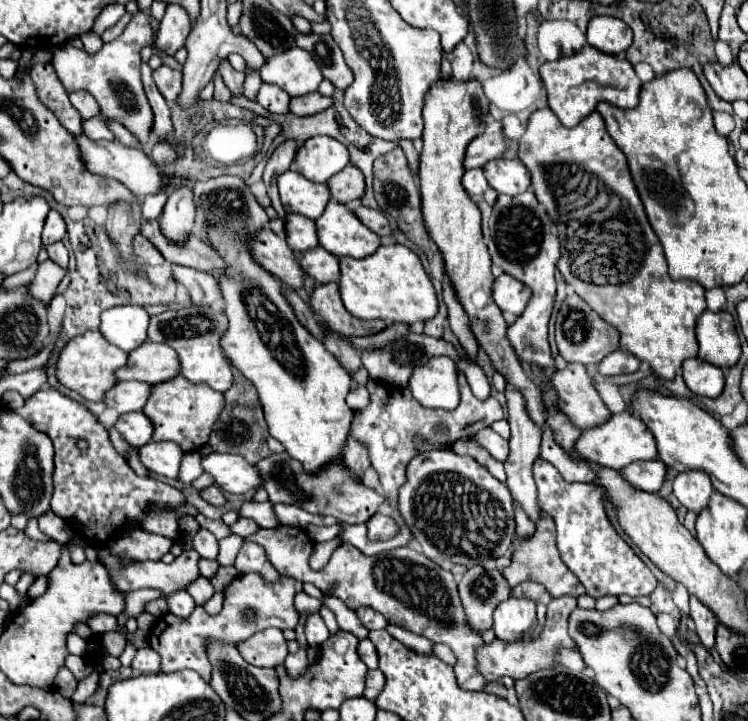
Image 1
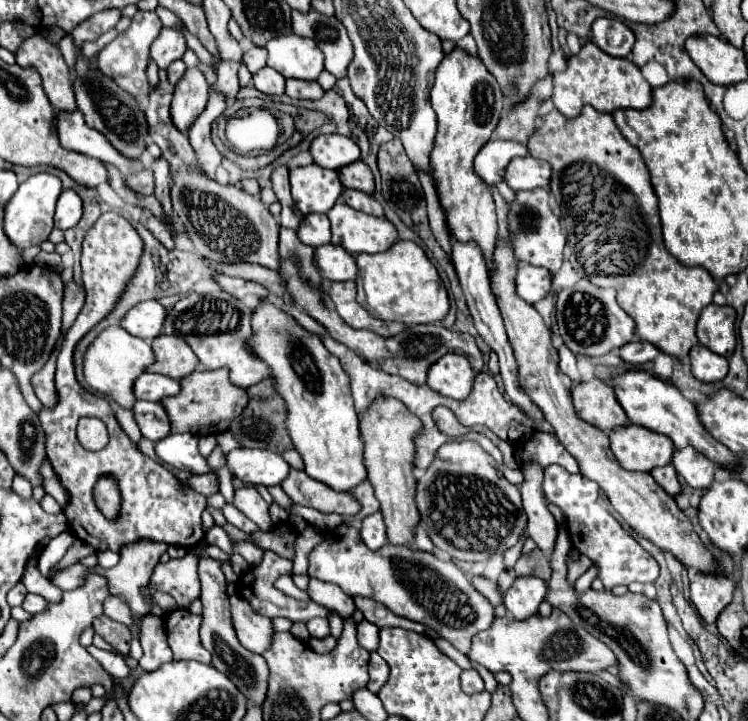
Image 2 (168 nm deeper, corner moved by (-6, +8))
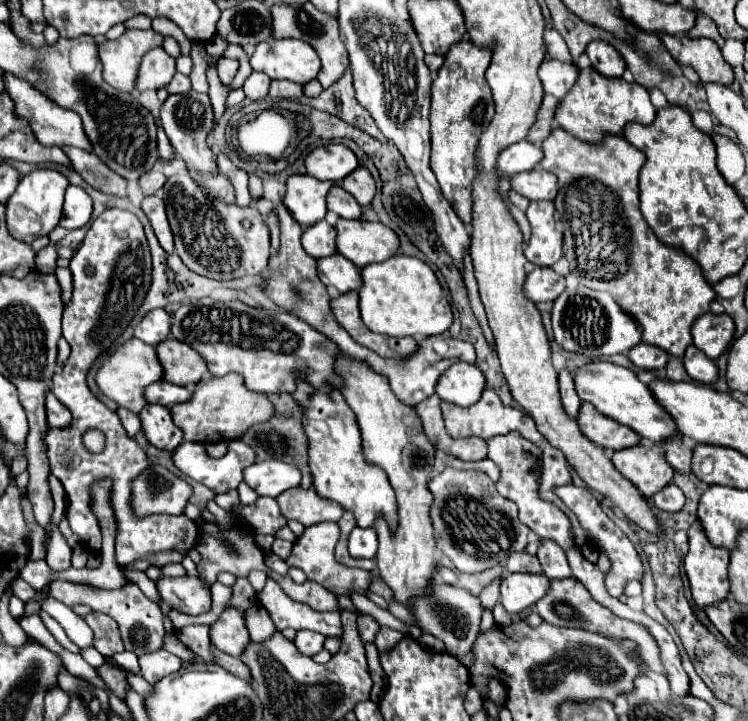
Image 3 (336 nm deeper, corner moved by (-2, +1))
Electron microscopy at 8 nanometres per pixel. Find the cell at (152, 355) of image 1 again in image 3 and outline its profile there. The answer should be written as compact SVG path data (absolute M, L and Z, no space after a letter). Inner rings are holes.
M176 338L160 342L156 352L164 366L164 380L172 384L196 384L204 378L204 374L208 374L204 358L194 348L188 348L188 344L178 342Z

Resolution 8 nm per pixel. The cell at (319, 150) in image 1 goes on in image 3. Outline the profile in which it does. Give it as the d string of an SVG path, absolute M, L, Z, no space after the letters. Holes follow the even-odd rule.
M344 144L320 146L306 158L308 174L318 180L330 180L330 182L340 182L358 166L360 166L358 158Z

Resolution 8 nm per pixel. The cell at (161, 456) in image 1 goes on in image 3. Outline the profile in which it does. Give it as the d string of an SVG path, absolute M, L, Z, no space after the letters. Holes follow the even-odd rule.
M229 440L228 452L222 458L210 458L206 454L204 444L192 444L192 442L182 442L176 450L174 450L174 464L190 478L206 484L208 488L212 488L216 494L220 492L228 492L238 488L238 484L242 482L242 472L244 468L248 468L248 464L254 464L256 454L252 452L252 448L248 448L248 444L244 444L242 440Z

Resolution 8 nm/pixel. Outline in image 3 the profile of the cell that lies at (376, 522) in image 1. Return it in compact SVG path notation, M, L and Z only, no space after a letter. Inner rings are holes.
M354 528L348 538L348 552L352 558L374 558L378 538L372 528Z

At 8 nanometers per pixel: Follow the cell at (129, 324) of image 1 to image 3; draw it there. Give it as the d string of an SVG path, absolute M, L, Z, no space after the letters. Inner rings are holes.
M164 308L150 310L136 326L134 336L150 346L158 346L162 340L170 336L170 314Z

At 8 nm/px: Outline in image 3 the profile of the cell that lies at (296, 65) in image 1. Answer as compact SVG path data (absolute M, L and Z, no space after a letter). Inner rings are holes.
M272 38L264 44L256 44L256 52L250 56L250 66L270 78L306 84L318 76L320 58L308 42L296 38Z

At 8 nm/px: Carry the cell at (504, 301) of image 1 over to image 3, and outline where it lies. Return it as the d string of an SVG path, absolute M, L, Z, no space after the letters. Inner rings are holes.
M536 268L534 272L528 274L524 292L532 302L552 302L560 292L566 290L566 280L564 276L556 274L552 268Z

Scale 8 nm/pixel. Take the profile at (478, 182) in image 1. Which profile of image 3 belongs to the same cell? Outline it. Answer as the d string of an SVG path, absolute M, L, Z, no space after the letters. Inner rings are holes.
M528 140L516 142L508 146L504 152L500 152L498 174L504 178L504 176L514 176L516 172L534 170L542 158L544 158L542 146L536 146Z

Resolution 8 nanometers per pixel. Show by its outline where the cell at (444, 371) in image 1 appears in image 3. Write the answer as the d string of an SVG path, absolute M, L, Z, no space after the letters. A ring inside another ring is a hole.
M456 362L438 380L436 394L458 406L472 406L484 390L484 374L474 364Z

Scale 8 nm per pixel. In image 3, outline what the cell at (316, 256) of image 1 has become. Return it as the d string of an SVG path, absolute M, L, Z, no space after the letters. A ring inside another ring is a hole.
M342 254L320 258L318 260L318 278L326 286L334 286L340 294L348 290L360 290L360 284L362 284L360 268L354 266Z

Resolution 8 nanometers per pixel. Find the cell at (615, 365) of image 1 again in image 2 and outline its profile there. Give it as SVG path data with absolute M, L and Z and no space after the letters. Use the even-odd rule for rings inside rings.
M630 341L628 345L620 347L620 357L630 363L630 365L642 365L642 363L648 363L652 361L660 351L650 345L650 343L644 343L644 341Z

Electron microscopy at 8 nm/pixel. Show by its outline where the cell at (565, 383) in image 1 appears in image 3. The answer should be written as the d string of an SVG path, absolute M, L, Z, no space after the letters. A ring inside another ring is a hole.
M584 402L580 406L580 414L578 414L578 426L580 432L594 444L598 444L600 448L606 450L624 450L624 448L632 448L640 442L638 434L632 432L632 428L622 426L618 422L614 422L612 418L600 414L592 404Z

